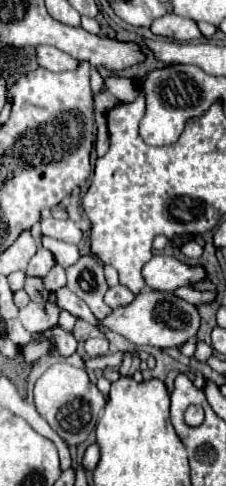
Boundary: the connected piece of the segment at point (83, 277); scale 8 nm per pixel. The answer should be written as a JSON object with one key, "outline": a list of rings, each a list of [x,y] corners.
{"outline":[[[82,256],[74,266],[70,266],[66,270],[66,274],[68,274],[66,286],[90,306],[90,310],[96,314],[96,318],[104,318],[104,314],[108,314],[110,306],[106,306],[102,300],[108,290],[102,264],[96,262],[96,258],[92,258],[92,256]]]}

